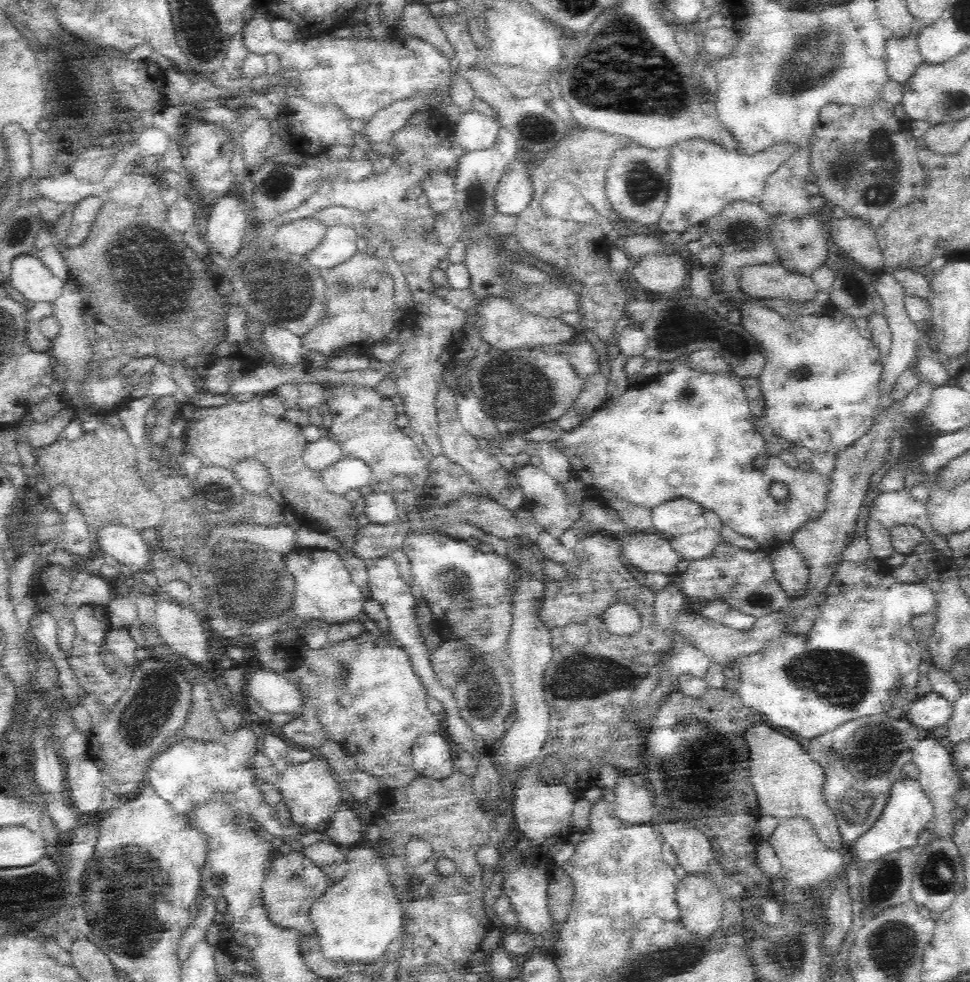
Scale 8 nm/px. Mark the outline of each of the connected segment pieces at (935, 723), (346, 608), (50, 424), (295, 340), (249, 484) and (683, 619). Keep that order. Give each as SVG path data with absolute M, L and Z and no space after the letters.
M928 692L918 696L918 700L914 700L906 712L914 728L946 728L952 720L954 706L938 692Z
M296 548L284 556L288 572L296 576L296 592L294 604L290 608L290 616L294 616L292 624L304 624L308 620L324 620L326 624L346 624L350 620L358 620L364 610L364 602L368 602L368 594L360 590L348 570L344 568L344 560L340 560L338 550L320 550L320 548Z
M66 408L66 410L62 410L60 414L56 414L54 418L50 418L46 424L32 424L30 430L28 430L28 434L26 434L26 438L28 438L28 442L30 442L36 450L46 448L46 446L50 446L50 444L54 444L56 440L62 438L64 428L66 428L74 418L76 418L76 412L70 410L70 408Z
M274 324L266 326L262 330L262 340L278 364L298 364L306 356L302 336L296 336L288 328L278 328Z
M244 460L242 464L236 464L232 470L238 482L242 484L242 488L246 488L246 492L256 494L256 496L268 496L270 486L272 486L272 474L262 462Z
M920 378L920 386L914 388L910 392L910 396L906 396L900 402L894 402L894 406L890 406L888 410L884 410L880 416L876 416L876 422L872 424L872 428L868 430L866 436L858 438L850 448L844 448L842 452L836 454L836 468L832 472L832 482L830 482L830 494L828 494L828 502L826 502L826 510L822 512L820 518L806 522L802 528L796 530L792 544L794 548L802 554L802 558L806 560L806 566L810 570L810 582L806 588L806 594L790 600L786 612L772 612L770 616L762 616L754 622L754 628L746 630L746 632L738 632L734 628L728 628L724 624L718 624L714 620L706 620L700 612L696 614L680 614L678 622L676 622L676 630L680 636L684 636L684 640L688 640L690 644L694 644L694 648L702 650L704 656L708 656L714 664L722 664L726 666L732 660L740 660L742 656L752 656L756 652L762 652L766 648L766 644L778 636L784 634L784 628L788 622L792 620L800 620L802 616L806 616L806 610L816 606L816 598L820 598L826 588L830 586L846 548L850 546L850 542L854 540L856 532L856 522L858 522L858 514L862 508L868 506L868 484L870 484L870 476L874 472L878 472L884 464L886 464L886 456L890 454L890 436L896 428L902 428L904 422L908 418L916 418L922 416L924 408L930 404L932 392L934 392L934 384L930 384L928 380Z

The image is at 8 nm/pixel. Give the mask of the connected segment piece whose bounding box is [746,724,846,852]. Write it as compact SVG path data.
M756 724L746 730L746 742L750 750L750 776L754 790L758 794L760 802L760 814L762 816L774 816L778 820L790 818L790 816L804 816L808 818L820 840L826 844L826 848L840 852L840 846L844 844L838 820L834 816L834 810L830 810L826 798L824 798L824 768L810 758L810 752L804 750L796 740L774 732L772 728L764 724Z

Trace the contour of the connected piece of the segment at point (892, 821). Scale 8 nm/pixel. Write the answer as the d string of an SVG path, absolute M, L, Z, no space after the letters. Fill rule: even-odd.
M916 778L896 780L890 788L890 798L886 802L886 808L876 820L876 824L854 842L860 864L866 866L874 860L880 860L882 856L890 856L892 852L898 852L900 848L918 848L918 836L922 830L930 828L932 816L934 816L934 806L926 796L926 792L922 790L920 782Z

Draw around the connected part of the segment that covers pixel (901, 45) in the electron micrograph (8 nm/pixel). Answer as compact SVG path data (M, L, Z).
M916 34L908 36L904 40L894 40L888 38L886 44L886 66L888 66L888 76L894 82L900 82L904 86L914 72L924 64L920 52L918 52L918 42Z

